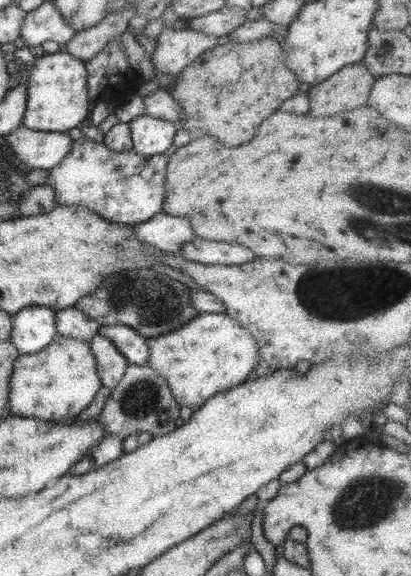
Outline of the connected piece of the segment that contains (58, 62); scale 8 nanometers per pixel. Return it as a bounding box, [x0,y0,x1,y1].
[22,52,93,133]

